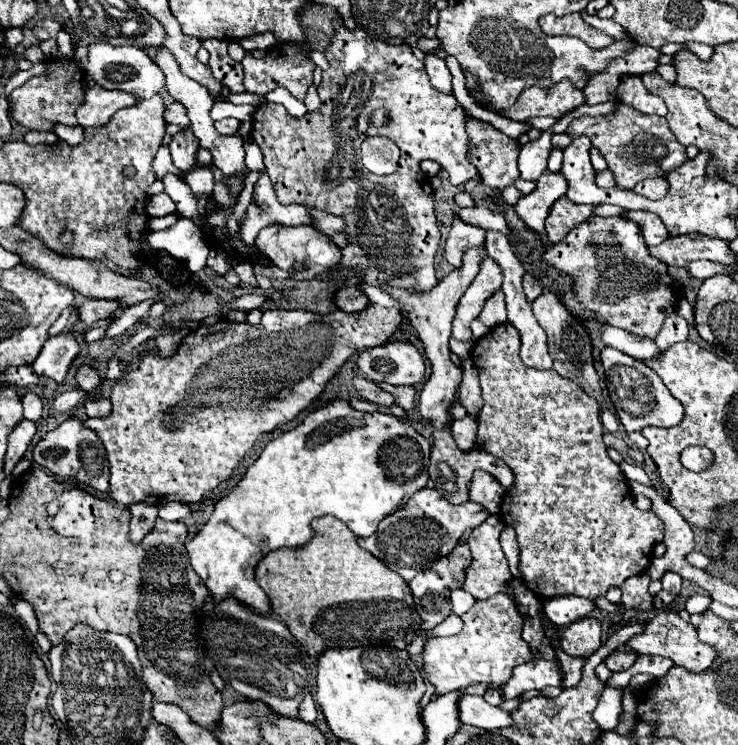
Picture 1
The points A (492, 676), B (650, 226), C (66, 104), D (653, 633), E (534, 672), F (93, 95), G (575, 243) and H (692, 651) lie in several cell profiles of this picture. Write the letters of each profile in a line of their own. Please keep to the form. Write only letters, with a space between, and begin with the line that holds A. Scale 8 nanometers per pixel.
A
B
C
D H
E
F
G

